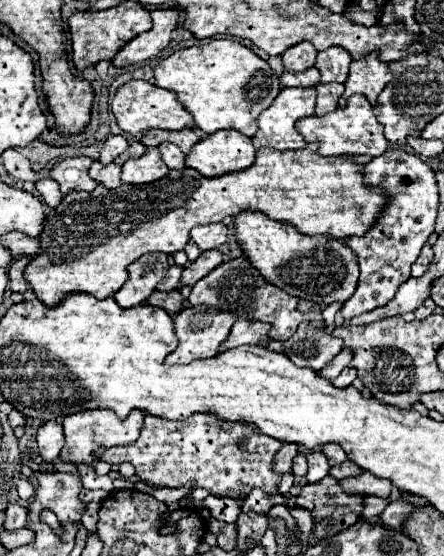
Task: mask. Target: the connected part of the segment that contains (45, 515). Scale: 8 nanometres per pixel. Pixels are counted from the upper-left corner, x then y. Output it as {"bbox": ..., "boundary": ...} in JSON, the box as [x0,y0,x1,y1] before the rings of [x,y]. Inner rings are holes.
{"bbox":[40,510,62,536],"boundary":[[[42,510],[40,512],[40,520],[44,522],[44,524],[48,524],[52,530],[54,530],[54,534],[58,534],[58,536],[62,536],[62,524],[58,522],[58,518],[54,516],[54,512],[50,512],[50,510]]]}

